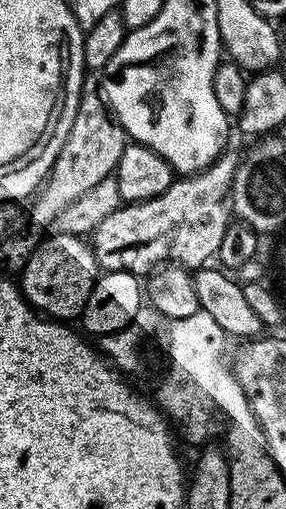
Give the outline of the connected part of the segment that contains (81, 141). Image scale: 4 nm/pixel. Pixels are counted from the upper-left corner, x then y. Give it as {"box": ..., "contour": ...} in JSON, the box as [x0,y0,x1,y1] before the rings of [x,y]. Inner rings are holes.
{"box":[30,76,128,227],"contour":[[[87,76],[80,92],[79,105],[75,111],[70,133],[49,171],[49,176],[43,184],[44,189],[42,187],[35,196],[37,199],[30,211],[31,221],[40,227],[51,226],[58,213],[66,209],[67,205],[115,172],[127,144],[128,138],[123,127],[110,112],[100,92],[99,80],[95,76]]]}

